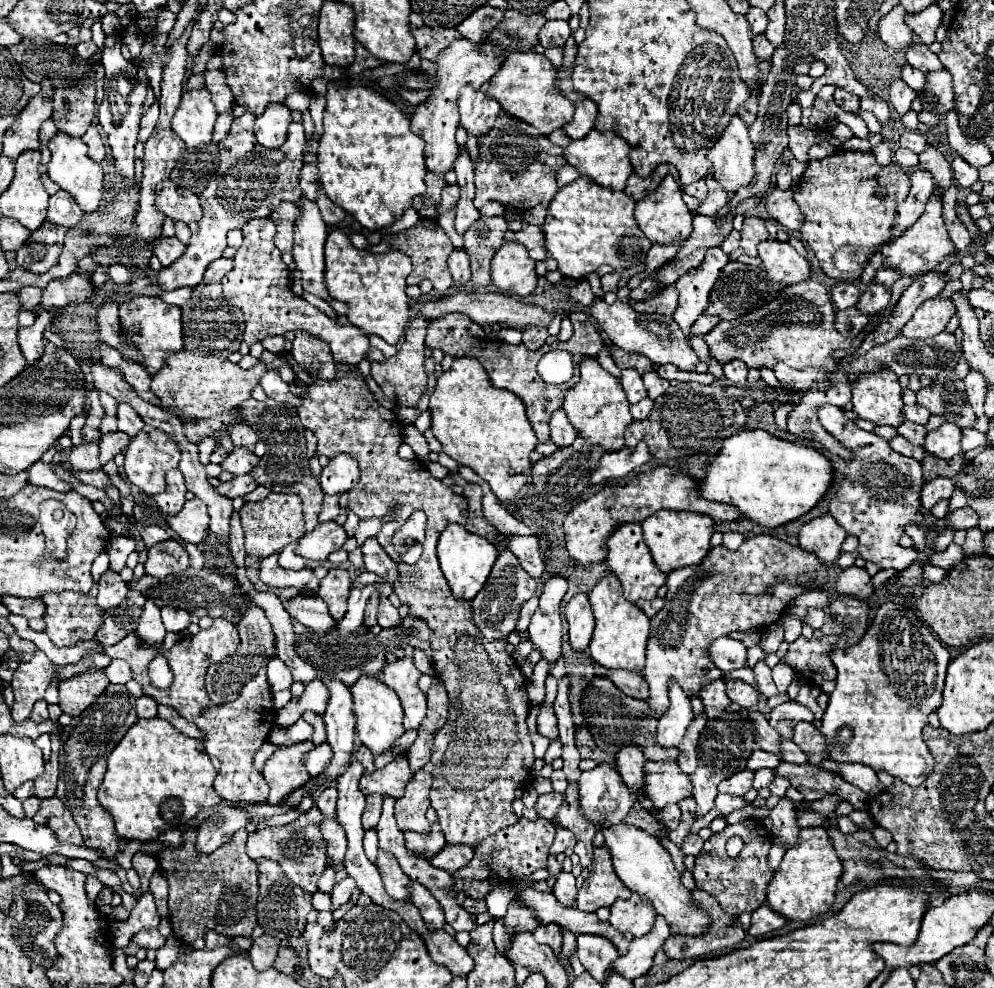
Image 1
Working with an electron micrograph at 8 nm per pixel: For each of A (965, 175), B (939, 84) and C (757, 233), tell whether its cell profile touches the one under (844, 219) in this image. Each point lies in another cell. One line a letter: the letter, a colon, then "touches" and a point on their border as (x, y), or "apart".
A: apart
B: apart
C: apart

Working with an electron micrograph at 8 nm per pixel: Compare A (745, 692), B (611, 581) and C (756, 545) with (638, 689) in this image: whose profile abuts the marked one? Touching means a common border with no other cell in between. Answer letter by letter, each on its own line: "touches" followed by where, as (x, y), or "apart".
A: apart
B: touches (615, 668)
C: touches (647, 685)

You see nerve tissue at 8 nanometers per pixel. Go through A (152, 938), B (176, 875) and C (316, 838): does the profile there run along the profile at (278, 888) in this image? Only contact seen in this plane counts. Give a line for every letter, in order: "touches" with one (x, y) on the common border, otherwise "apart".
A: apart
B: touches (258, 892)
C: touches (286, 875)

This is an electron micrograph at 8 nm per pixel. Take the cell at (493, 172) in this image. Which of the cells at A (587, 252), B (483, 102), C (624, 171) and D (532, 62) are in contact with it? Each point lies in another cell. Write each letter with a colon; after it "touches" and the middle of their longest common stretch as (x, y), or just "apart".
A: touches (553, 197)
B: touches (491, 126)
C: touches (564, 157)
D: touches (525, 122)

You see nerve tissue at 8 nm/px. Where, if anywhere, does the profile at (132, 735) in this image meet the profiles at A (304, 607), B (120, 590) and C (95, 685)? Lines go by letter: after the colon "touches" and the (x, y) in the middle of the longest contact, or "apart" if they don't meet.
A: apart
B: apart
C: apart

